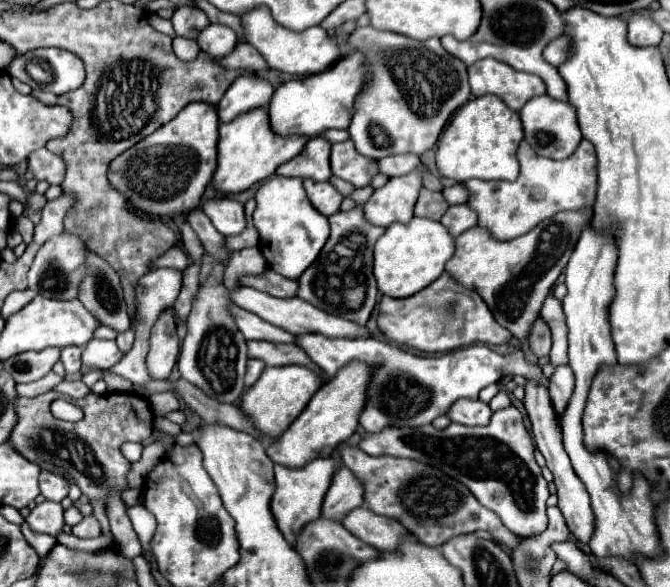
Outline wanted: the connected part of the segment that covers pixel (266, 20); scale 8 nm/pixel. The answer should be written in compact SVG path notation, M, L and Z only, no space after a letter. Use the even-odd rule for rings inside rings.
M263 5L251 13L243 13L241 21L245 27L243 41L253 45L263 55L263 59L271 69L277 69L289 75L311 75L311 73L321 73L323 69L327 69L339 59L339 47L335 39L331 39L331 35L325 29L319 29L319 25L305 29L303 33L283 29L283 25L273 21L271 11Z

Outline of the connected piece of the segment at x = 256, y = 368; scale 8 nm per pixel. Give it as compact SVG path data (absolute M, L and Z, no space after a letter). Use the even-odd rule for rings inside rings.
M249 359L247 361L247 375L245 375L245 385L247 387L251 387L259 377L261 377L261 373L263 373L263 369L265 369L265 365L263 365L263 361L259 361L259 359Z

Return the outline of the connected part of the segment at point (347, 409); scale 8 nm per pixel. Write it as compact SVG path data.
M351 361L351 365L343 365L343 369L339 369L339 373L311 397L297 421L291 423L291 427L267 447L271 461L283 463L287 467L303 467L311 459L329 457L335 445L347 441L359 429L359 413L363 411L369 383L371 369L367 369L363 361Z

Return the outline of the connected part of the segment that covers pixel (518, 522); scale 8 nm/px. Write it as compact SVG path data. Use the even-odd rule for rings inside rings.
M513 405L495 411L489 425L483 427L451 423L447 429L421 425L419 429L391 427L383 429L383 433L365 431L359 447L369 455L393 455L425 463L431 461L431 465L439 467L443 473L467 485L477 501L495 511L503 525L519 537L537 535L547 527L545 501L549 497L549 487L535 461L535 445L523 425L523 415Z

